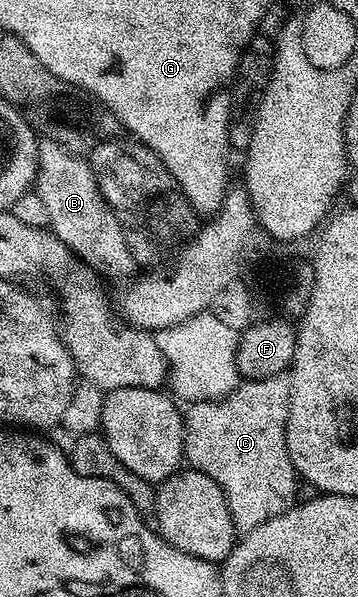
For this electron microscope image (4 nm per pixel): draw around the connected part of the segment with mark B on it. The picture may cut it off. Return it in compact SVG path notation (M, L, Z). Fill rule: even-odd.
M39 139L36 191L40 202L44 202L48 209L50 231L70 248L83 265L89 266L95 273L104 272L108 276L129 277L129 272L135 271L128 242L124 242L124 230L102 196L94 171L81 155L64 150L64 146L55 140Z

